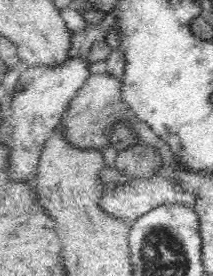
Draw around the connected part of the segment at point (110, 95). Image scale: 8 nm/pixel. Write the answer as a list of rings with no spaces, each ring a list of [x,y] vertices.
[[[107,72],[91,74],[70,98],[58,127],[58,136],[74,149],[101,151],[107,146],[101,134],[102,127],[119,115],[127,114],[128,106],[122,100],[122,80],[113,78]]]

